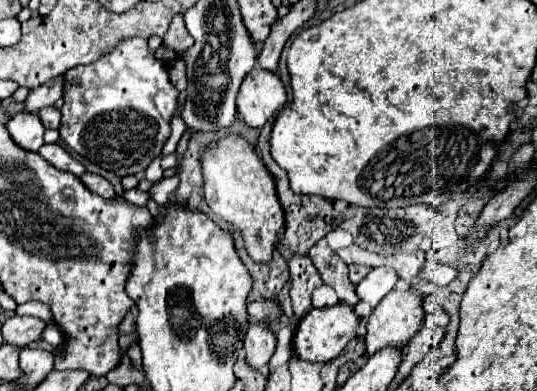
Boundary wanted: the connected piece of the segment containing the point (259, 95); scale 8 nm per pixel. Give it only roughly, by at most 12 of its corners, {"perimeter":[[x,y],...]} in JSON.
{"perimeter":[[254,68],[238,90],[238,114],[262,128],[286,104],[278,74]]}

